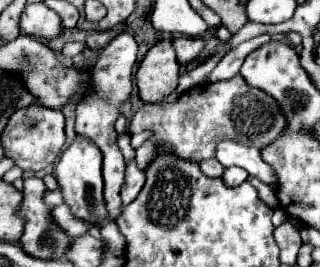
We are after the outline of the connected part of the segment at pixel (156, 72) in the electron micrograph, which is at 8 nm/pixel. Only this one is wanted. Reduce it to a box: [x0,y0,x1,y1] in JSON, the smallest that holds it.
[135,41,179,103]

